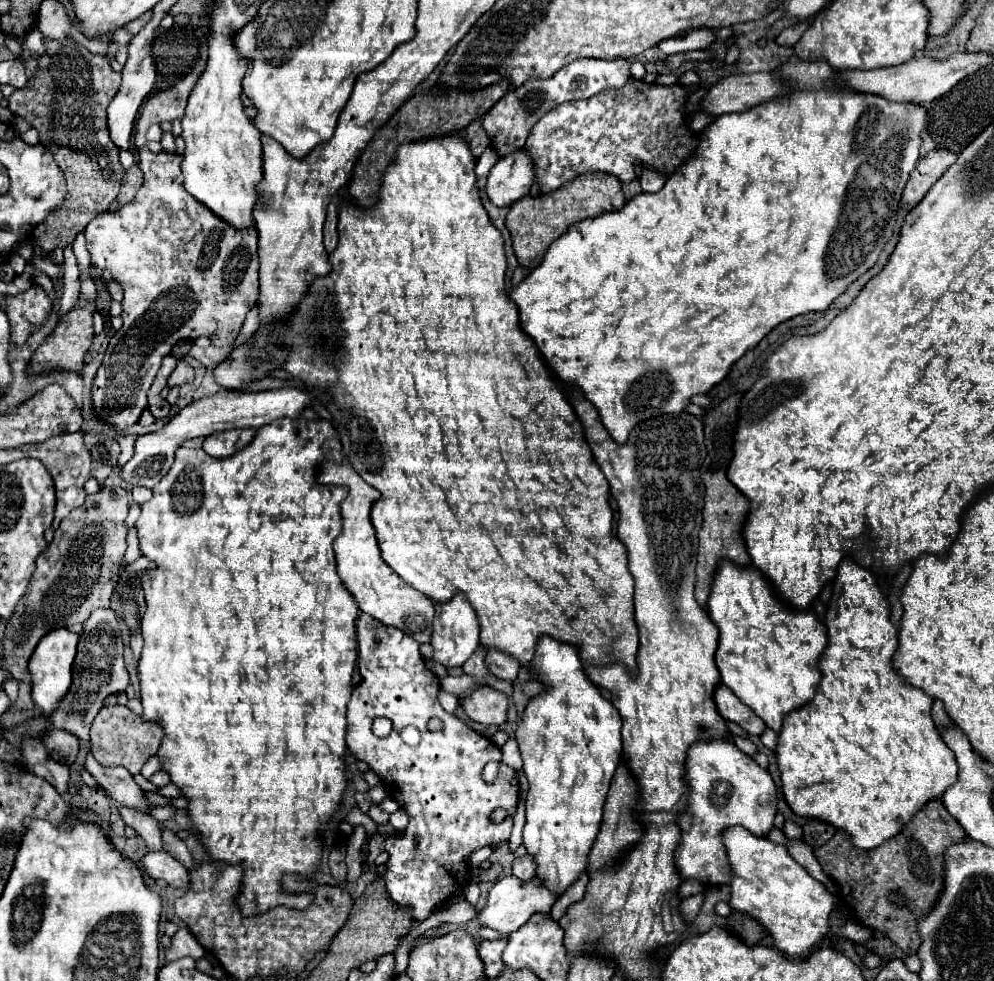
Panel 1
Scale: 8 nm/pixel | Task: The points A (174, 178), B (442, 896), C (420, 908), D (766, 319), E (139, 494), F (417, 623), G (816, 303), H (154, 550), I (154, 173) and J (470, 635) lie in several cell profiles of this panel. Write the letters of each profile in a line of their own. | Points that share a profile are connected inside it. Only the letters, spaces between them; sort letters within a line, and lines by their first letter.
A I
B C
D G
E
F
H
J

